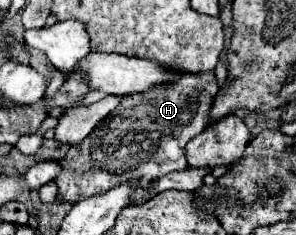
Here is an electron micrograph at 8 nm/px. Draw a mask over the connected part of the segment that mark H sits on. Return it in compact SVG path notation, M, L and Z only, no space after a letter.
M214 72L184 76L176 84L150 90L148 94L124 96L120 104L110 112L78 146L72 146L64 160L62 172L54 178L58 186L58 200L76 204L96 194L104 194L124 182L136 184L138 190L130 196L130 204L142 204L150 200L148 186L152 180L166 176L174 170L186 170L188 162L184 146L198 136L210 124L210 108L218 84Z

